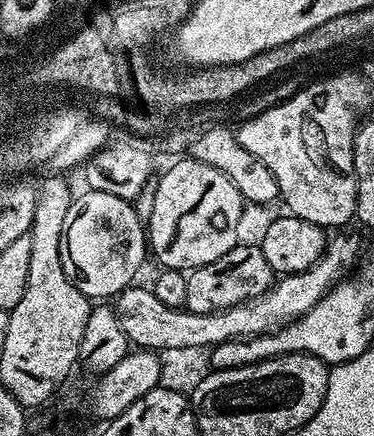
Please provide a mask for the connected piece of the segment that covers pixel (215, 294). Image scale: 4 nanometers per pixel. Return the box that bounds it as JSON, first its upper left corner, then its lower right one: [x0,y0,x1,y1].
[186,243,273,313]

